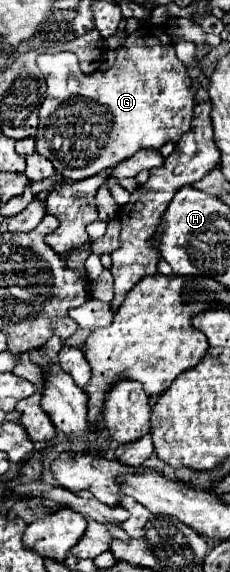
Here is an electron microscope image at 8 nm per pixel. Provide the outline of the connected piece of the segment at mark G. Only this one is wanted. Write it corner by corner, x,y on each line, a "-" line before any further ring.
152,37
142,45
124,43
118,49
116,63
110,69
96,71
92,75
84,75
80,71
78,59
70,51
38,55
38,67
48,83
48,91
40,107
42,111
36,131
36,151
46,155
54,163
54,169
70,181
82,181
98,175
104,169
112,169
140,149
160,149
168,141
176,143
190,129
194,115
190,77
186,75
186,67
182,67
170,43
162,43

